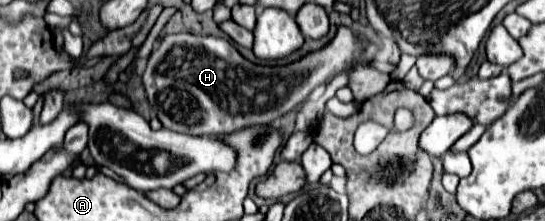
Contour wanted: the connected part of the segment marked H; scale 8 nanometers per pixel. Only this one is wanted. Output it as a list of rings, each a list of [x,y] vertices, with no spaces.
[[[340,26],[336,38],[324,50],[308,54],[296,64],[258,66],[242,58],[226,38],[186,32],[170,34],[152,50],[142,74],[142,84],[150,106],[156,106],[158,120],[166,130],[194,136],[230,134],[244,126],[270,124],[298,108],[316,86],[334,74],[334,70],[350,68],[348,62],[352,62],[356,48],[362,48],[362,40],[356,38],[350,28]]]

